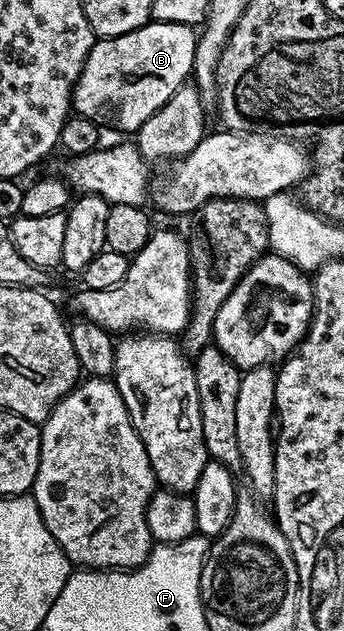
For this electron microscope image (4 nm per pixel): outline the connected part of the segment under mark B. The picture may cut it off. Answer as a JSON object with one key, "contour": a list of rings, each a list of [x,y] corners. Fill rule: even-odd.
{"contour":[[[149,21],[145,23],[143,27],[134,29],[125,35],[110,35],[97,38],[92,44],[90,53],[84,62],[82,73],[78,77],[78,81],[72,90],[72,111],[75,112],[75,114],[86,117],[90,121],[94,121],[104,129],[107,129],[107,127],[113,127],[116,131],[129,131],[129,133],[139,131],[140,126],[142,126],[143,123],[148,120],[148,118],[155,113],[160,106],[162,106],[162,104],[166,101],[170,101],[170,97],[178,88],[185,86],[185,84],[189,82],[192,74],[192,62],[194,61],[194,49],[196,48],[196,36],[197,32],[193,30],[193,28],[182,25],[181,23],[157,23],[155,21]]]}

